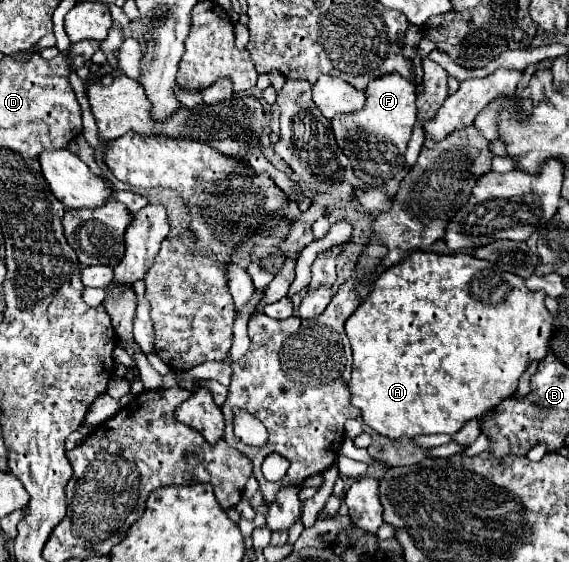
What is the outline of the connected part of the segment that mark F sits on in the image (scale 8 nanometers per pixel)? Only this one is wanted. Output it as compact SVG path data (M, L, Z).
M397 73L373 79L365 91L367 101L361 111L341 113L333 117L333 133L337 145L351 159L355 175L369 185L393 179L405 163L405 149L417 119L415 87Z

